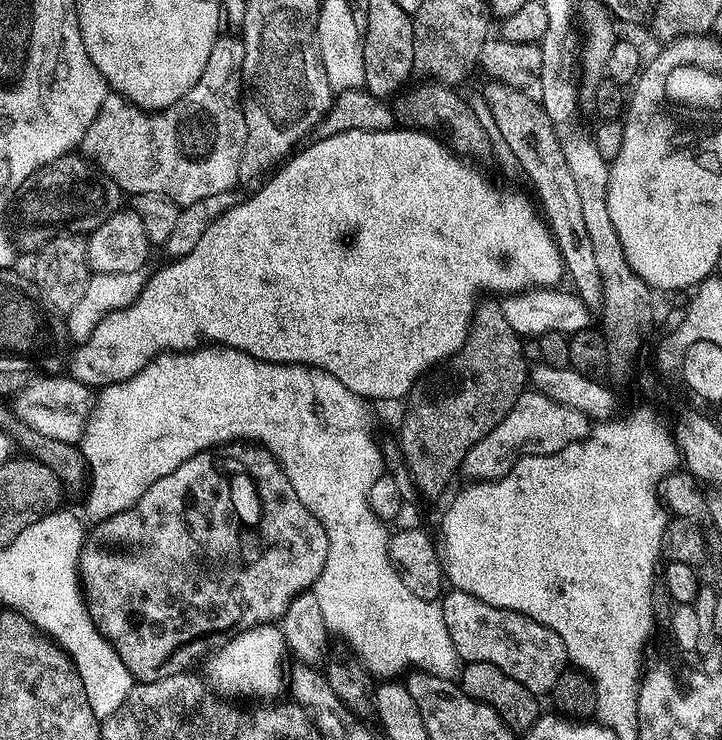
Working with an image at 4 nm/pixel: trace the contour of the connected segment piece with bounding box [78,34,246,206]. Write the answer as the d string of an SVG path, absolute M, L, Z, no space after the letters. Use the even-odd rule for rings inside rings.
M217 35L210 62L202 70L202 78L195 81L185 96L180 96L161 112L143 112L139 103L115 94L102 102L102 108L81 138L78 148L85 160L106 173L120 188L121 193L158 194L178 206L210 198L210 194L233 191L240 184L242 150L246 146L246 118L242 103L242 62L246 58L244 41L239 35Z

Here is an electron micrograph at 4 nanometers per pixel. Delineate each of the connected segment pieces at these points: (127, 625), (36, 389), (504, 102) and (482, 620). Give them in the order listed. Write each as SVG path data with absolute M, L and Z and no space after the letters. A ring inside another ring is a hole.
M229 442L207 452L200 452L194 458L182 462L178 470L166 474L166 478L158 478L158 482L154 482L154 486L150 486L150 490L146 490L146 494L142 494L142 498L138 498L134 506L122 510L122 514L114 514L93 523L87 529L80 551L78 573L80 590L94 626L114 646L118 658L132 675L133 681L149 684L179 672L188 672L189 665L198 656L203 657L209 650L217 647L215 632L228 632L224 634L234 637L239 632L257 628L260 624L279 621L286 606L290 606L296 596L301 596L315 585L318 574L322 574L322 566L326 566L327 553L328 539L322 522L318 522L318 518L314 518L314 514L310 514L310 510L302 506L302 498L294 494L294 486L290 486L290 478L286 478L280 463L255 443Z
M40 374L29 379L11 397L10 407L16 419L30 426L30 430L38 430L38 434L46 434L46 438L54 438L58 442L79 445L93 403L94 396L87 384L67 374Z
M491 81L486 86L482 97L491 108L496 126L508 143L508 148L511 148L518 159L525 179L532 182L540 200L539 207L545 223L559 248L565 271L569 279L572 278L573 289L585 304L595 305L594 302L602 300L604 296L601 290L601 278L595 263L593 245L585 227L580 195L570 166L564 157L563 141L557 134L559 131L545 108L534 96L533 99L529 95L529 91L496 81Z
M455 590L445 591L439 605L442 618L446 618L450 642L454 642L454 650L461 661L469 664L494 662L498 670L506 670L510 678L522 682L526 690L537 694L551 693L558 678L569 667L568 651L560 635L550 630L550 626L534 622L534 618L514 610L490 606L474 598L474 594Z

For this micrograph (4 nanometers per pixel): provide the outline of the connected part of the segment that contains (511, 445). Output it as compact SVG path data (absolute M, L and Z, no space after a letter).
M526 390L514 402L510 414L486 434L475 446L466 454L466 458L460 463L460 472L468 475L467 478L472 482L483 482L485 480L500 480L508 475L509 470L516 465L522 457L527 454L530 456L553 456L555 452L561 452L566 446L583 441L590 431L590 421L587 416L583 416L578 410L570 410L570 406L562 406L550 398L546 398L541 392Z

